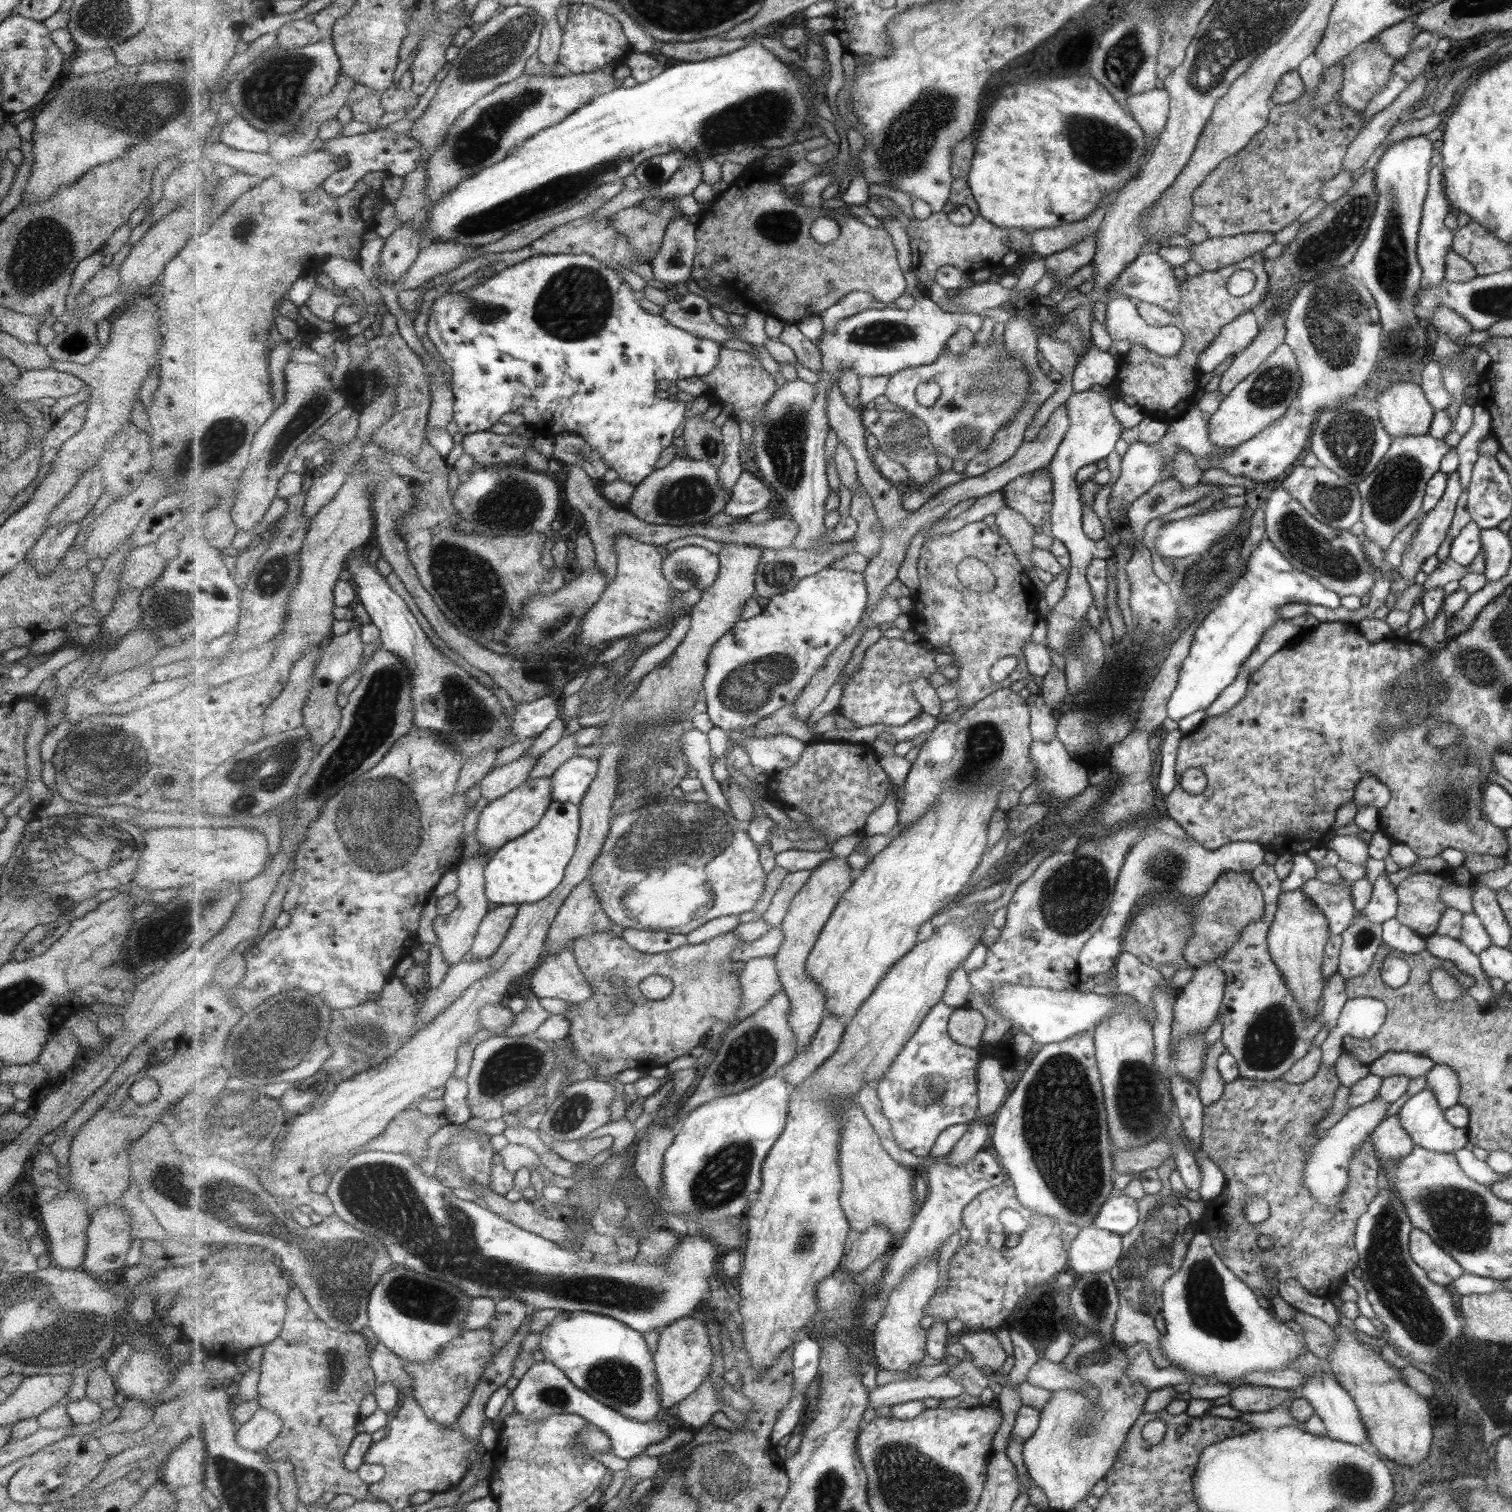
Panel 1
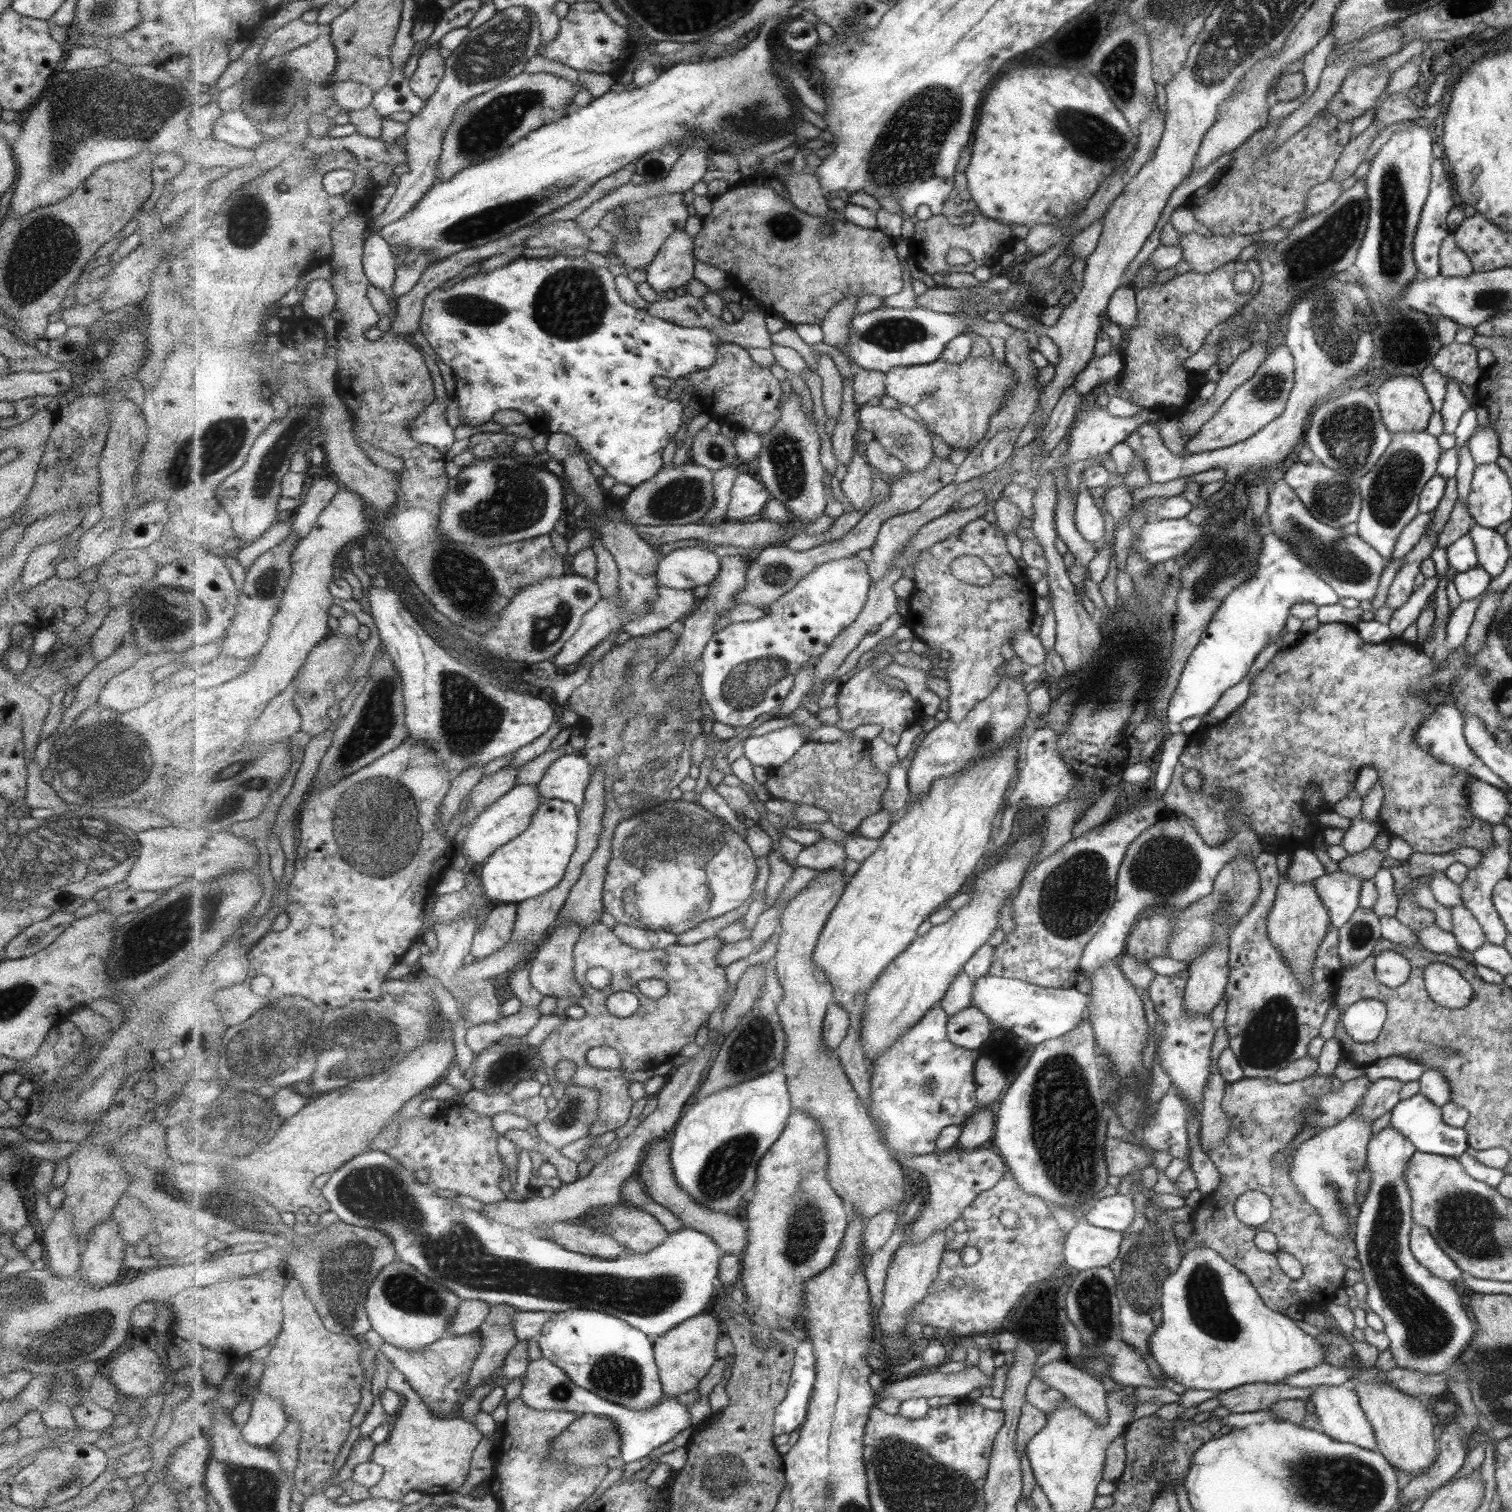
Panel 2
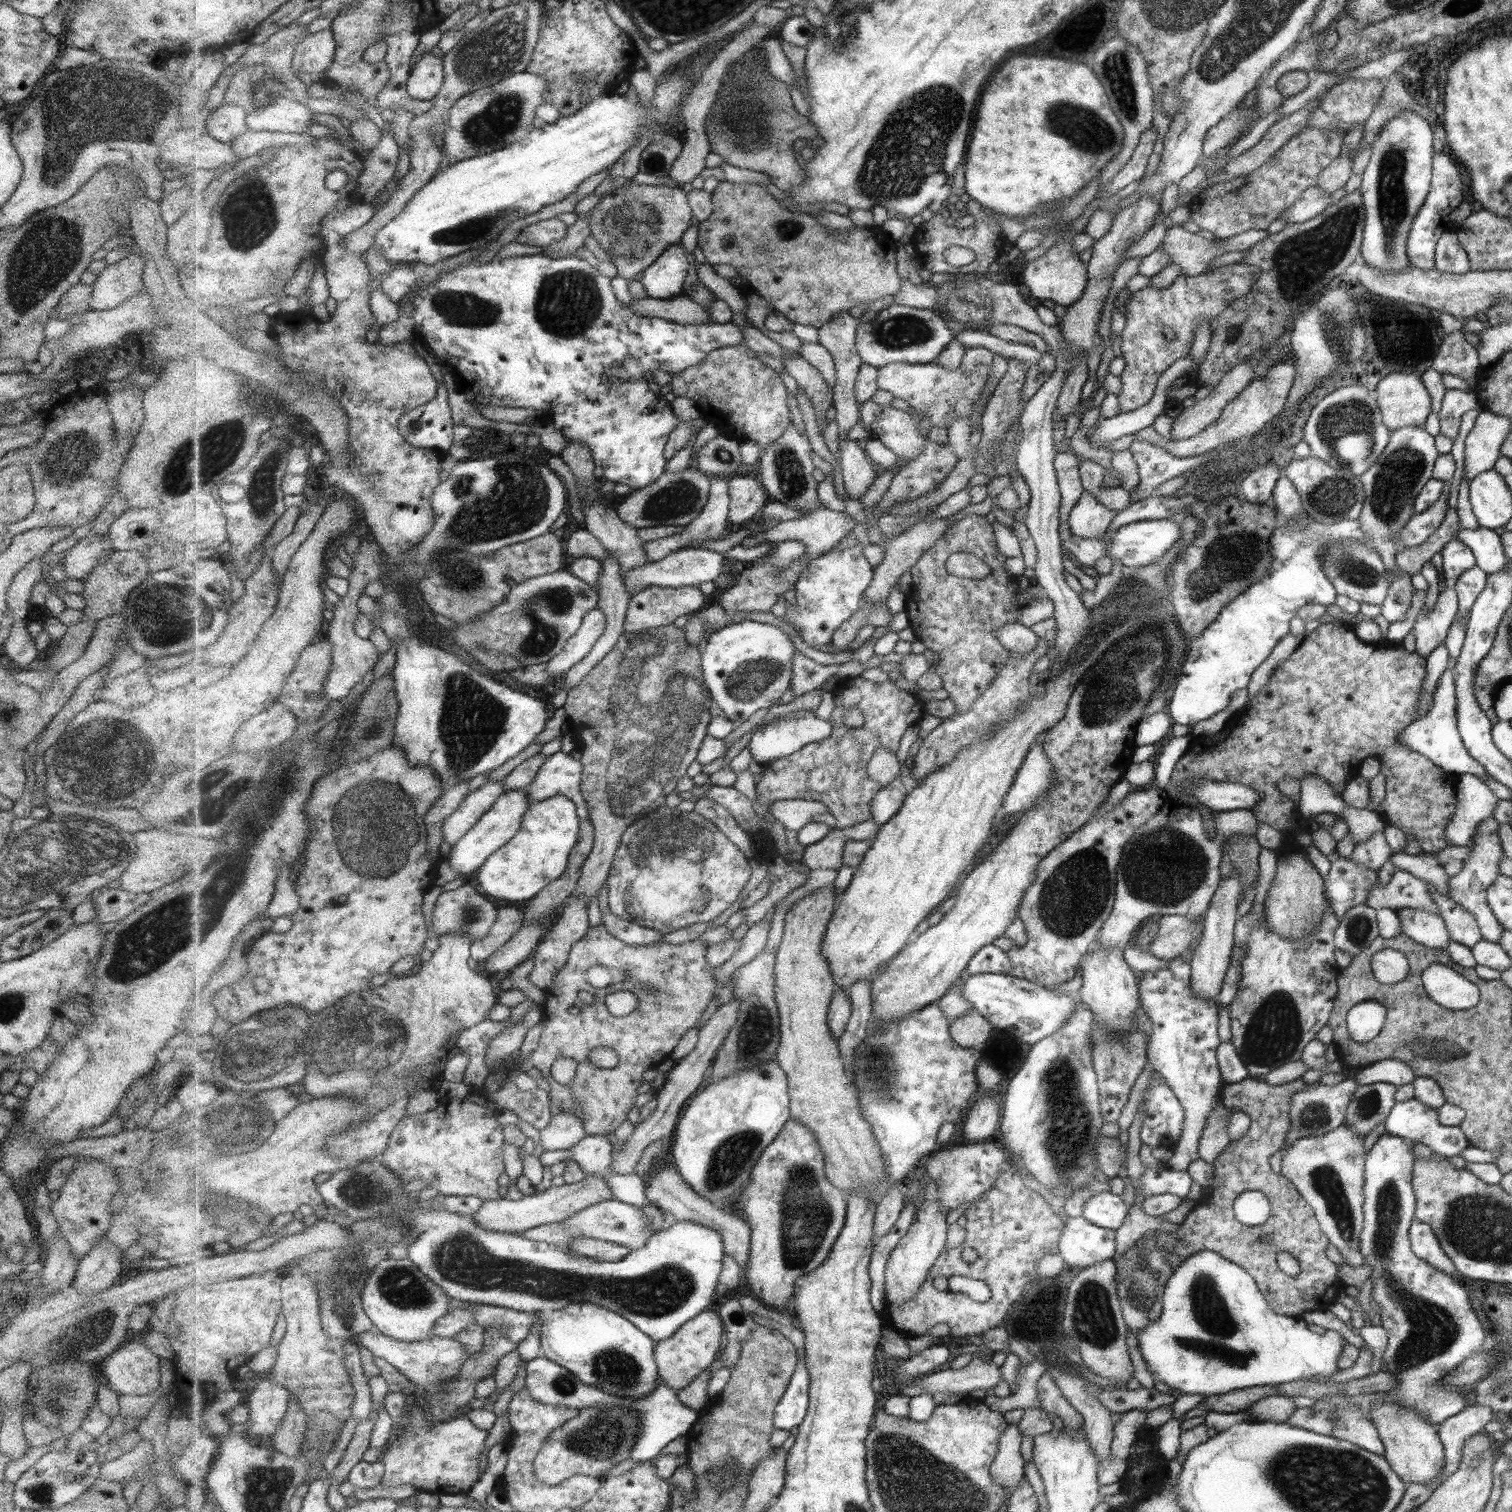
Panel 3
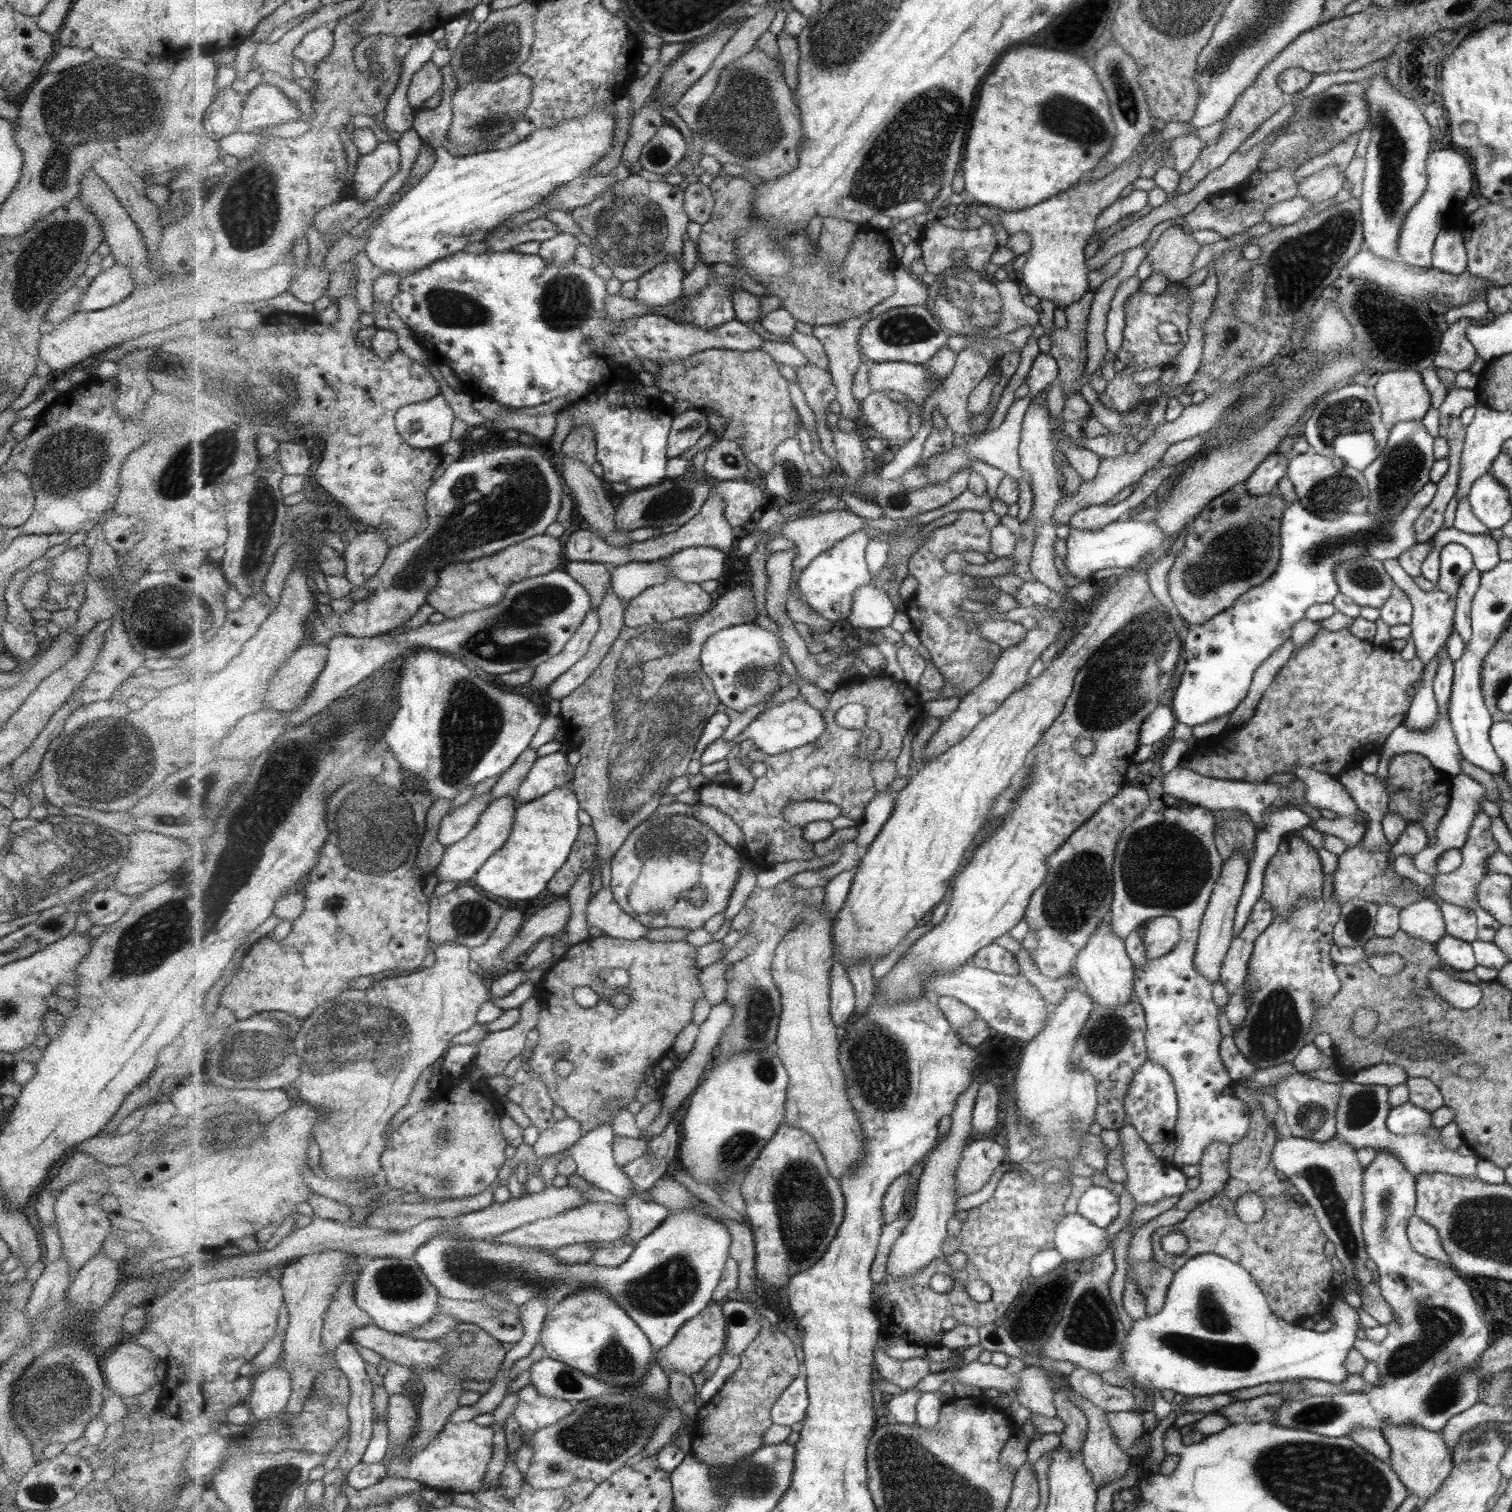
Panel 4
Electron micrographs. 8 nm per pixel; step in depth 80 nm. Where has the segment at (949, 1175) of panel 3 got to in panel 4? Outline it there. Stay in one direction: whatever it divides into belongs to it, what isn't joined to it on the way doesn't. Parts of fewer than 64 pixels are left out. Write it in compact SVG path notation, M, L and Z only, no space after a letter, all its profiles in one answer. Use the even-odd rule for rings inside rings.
M980 1139L969 1143L956 1172L956 1196L969 1196L985 1188L995 1167L1003 1162L1003 1148L995 1141Z

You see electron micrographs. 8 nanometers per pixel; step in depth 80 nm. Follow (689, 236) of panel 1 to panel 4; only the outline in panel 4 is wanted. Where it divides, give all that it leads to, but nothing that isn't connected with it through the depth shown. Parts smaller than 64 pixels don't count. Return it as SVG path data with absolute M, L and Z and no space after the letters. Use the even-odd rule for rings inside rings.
M671 257L638 279L637 302L665 307L683 298L685 271L679 259Z

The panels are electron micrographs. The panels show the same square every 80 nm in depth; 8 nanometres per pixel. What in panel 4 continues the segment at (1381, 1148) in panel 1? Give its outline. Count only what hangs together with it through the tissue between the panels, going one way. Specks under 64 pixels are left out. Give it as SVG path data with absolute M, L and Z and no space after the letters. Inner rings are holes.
M1377 1149L1374 1157L1362 1172L1362 1237L1367 1257L1377 1271L1381 1297L1390 1306L1393 1322L1385 1325L1387 1336L1381 1342L1355 1337L1352 1347L1365 1360L1374 1362L1378 1369L1380 1384L1365 1388L1361 1393L1337 1394L1333 1396L1306 1397L1302 1402L1284 1400L1273 1425L1295 1430L1306 1430L1319 1436L1349 1436L1355 1427L1379 1429L1391 1424L1417 1425L1433 1432L1440 1432L1450 1416L1467 1410L1477 1402L1477 1390L1481 1380L1474 1374L1474 1364L1486 1350L1487 1326L1477 1316L1475 1300L1471 1298L1469 1286L1457 1276L1451 1266L1415 1253L1406 1235L1406 1226L1414 1207L1417 1193L1414 1191L1414 1176L1406 1169L1399 1157L1389 1151Z

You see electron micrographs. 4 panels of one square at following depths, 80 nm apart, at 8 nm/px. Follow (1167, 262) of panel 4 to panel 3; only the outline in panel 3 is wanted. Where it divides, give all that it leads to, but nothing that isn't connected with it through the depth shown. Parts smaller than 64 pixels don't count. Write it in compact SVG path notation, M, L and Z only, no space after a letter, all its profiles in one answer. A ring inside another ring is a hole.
M1180 225L1167 229L1159 247L1169 257L1169 264L1177 264L1181 268L1180 275L1197 276L1206 272L1206 266L1222 254L1219 247L1221 239L1207 240L1185 231Z

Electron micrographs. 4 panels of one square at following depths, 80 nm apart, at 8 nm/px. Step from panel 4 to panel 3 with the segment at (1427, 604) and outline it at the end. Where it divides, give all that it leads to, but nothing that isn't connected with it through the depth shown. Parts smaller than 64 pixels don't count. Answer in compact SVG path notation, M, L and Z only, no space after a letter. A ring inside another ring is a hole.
M1405 426L1390 434L1390 443L1365 472L1359 475L1365 499L1357 521L1361 524L1364 537L1372 542L1387 571L1397 578L1403 572L1394 568L1394 556L1397 554L1392 538L1408 523L1414 515L1414 503L1419 491L1433 476L1434 463L1439 452L1434 445L1434 437L1419 426ZM1445 587L1439 592L1433 611L1426 613L1422 602L1416 606L1419 611L1411 628L1415 635L1414 651L1426 658L1437 644L1443 643L1449 625L1457 616L1458 600L1454 587Z

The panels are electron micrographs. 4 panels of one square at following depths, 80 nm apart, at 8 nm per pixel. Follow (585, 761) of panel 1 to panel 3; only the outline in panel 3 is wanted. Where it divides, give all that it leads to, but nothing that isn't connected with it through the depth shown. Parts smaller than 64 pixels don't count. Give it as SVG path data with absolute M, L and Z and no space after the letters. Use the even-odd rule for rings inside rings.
M570 746L553 753L537 775L537 780L526 789L529 800L545 801L547 798L563 795L571 798L577 805L581 820L589 820L589 808L585 797L581 794L584 770L584 764L573 756Z

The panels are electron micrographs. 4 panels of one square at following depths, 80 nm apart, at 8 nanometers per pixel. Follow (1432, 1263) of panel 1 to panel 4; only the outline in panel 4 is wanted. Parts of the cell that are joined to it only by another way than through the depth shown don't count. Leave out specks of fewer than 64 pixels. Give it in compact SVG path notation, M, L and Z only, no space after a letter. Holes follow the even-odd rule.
M1415 1215L1411 1216L1406 1226L1406 1235L1409 1237L1415 1253L1450 1266L1450 1257L1447 1257L1446 1252L1443 1252L1437 1229L1427 1224L1426 1221Z

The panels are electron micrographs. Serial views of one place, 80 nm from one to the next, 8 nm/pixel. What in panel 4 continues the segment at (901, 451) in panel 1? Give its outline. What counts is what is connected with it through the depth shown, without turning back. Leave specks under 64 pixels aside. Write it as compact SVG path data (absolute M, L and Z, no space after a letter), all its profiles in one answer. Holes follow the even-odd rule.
M873 391L862 403L862 418L884 440L890 449L907 445L915 435L911 434L911 412L901 403L887 397L887 391Z

